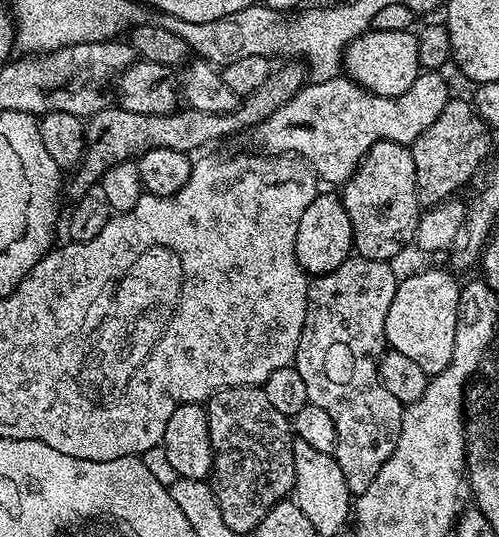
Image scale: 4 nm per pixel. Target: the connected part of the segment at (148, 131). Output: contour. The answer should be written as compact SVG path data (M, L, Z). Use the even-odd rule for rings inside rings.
M288 61L284 67L271 70L268 81L264 81L264 85L259 85L256 89L252 89L252 93L248 93L239 102L236 109L232 109L228 113L204 113L196 110L195 107L187 106L185 109L179 109L172 113L164 113L157 115L156 113L128 113L128 109L117 105L108 105L100 113L89 116L85 120L86 125L86 155L82 159L82 164L73 172L72 178L69 180L68 191L71 191L74 197L83 195L89 187L95 186L101 180L104 173L108 173L108 169L117 163L129 163L137 160L138 156L144 154L148 149L160 147L164 149L176 149L187 153L201 152L208 143L214 142L216 139L222 139L228 135L234 135L237 131L249 132L251 129L263 123L268 117L272 117L272 113L276 113L276 109L280 109L280 105L284 105L288 101L292 101L292 97L296 97L296 93L301 87L305 87L308 82L308 71L301 62Z

